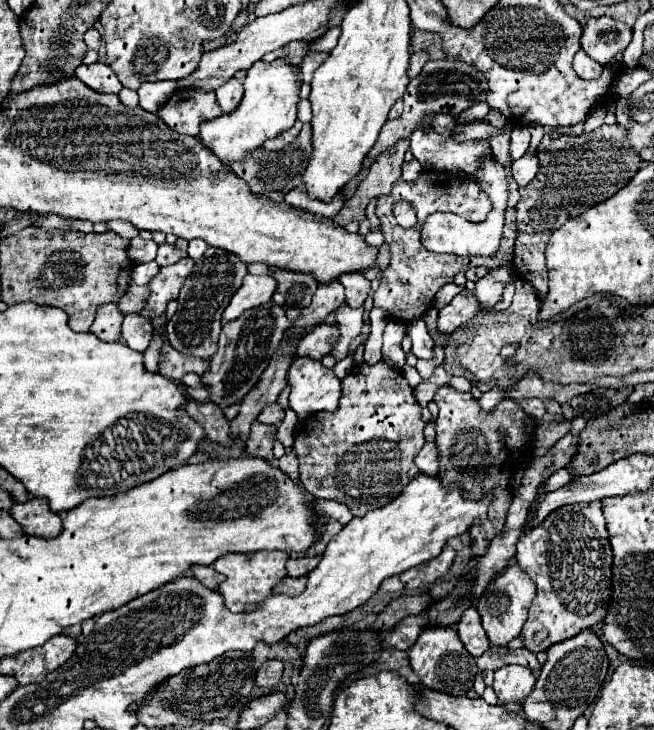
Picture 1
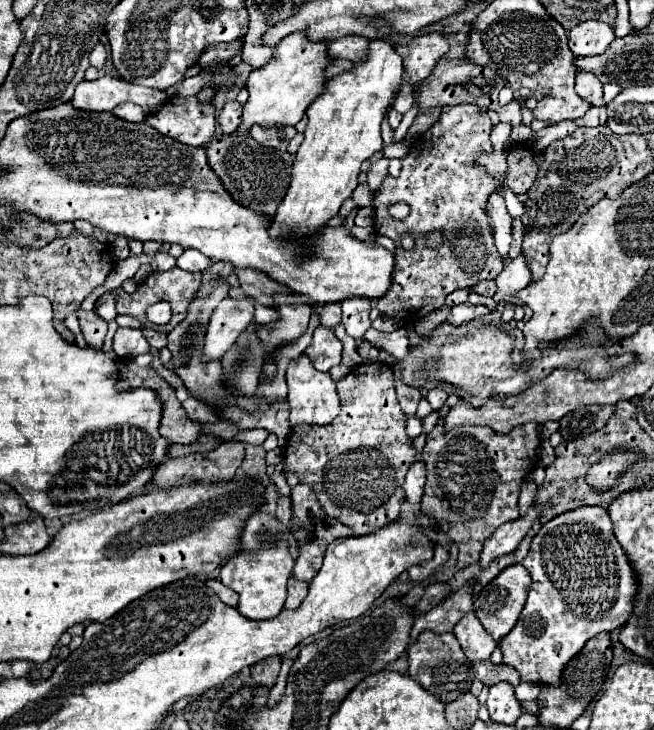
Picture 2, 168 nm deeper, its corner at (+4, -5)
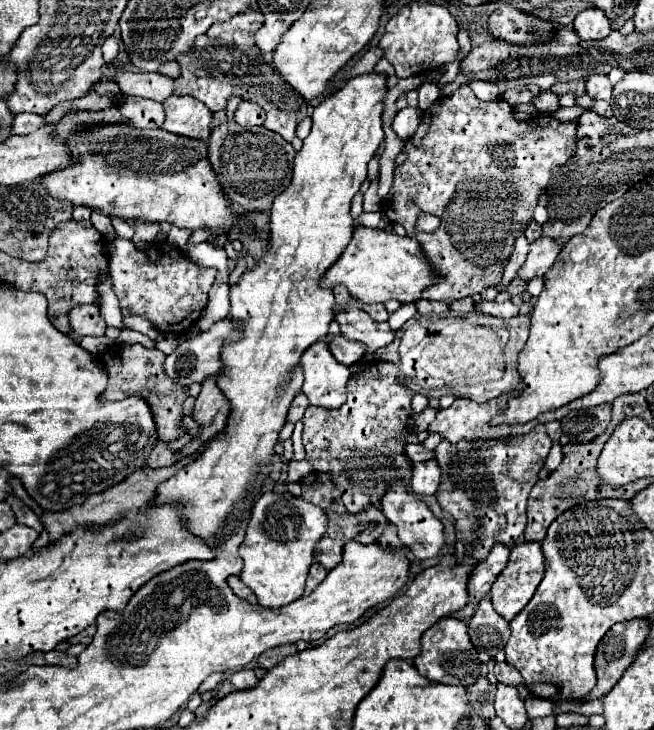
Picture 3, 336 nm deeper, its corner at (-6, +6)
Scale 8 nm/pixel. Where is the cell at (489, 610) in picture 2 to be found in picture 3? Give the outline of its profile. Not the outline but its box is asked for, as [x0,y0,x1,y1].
[492,542,544,620]

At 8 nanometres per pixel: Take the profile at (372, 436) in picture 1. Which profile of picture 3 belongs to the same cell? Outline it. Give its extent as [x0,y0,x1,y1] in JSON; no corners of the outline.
[302,362,412,512]

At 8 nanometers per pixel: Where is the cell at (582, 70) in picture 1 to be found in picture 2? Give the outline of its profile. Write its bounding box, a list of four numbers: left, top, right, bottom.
[576,71,604,107]

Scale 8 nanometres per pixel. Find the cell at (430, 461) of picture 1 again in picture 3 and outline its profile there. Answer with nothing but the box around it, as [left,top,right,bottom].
[412,460,440,494]

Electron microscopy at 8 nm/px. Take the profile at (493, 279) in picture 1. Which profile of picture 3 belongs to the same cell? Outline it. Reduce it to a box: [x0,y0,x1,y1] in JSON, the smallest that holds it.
[520,238,562,280]

